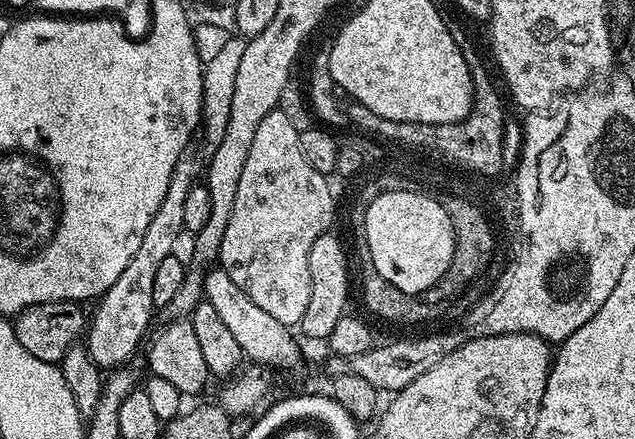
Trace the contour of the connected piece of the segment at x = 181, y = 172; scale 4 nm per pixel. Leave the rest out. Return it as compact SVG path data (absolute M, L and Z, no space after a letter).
M192 154L181 155L178 165L174 165L166 197L162 197L162 205L158 205L150 225L146 225L146 233L142 233L142 245L138 245L134 257L130 257L130 265L122 269L118 281L114 281L114 285L110 285L110 289L106 289L106 293L99 296L95 304L96 312L93 315L91 312L90 322L86 327L86 346L90 357L101 369L116 369L127 364L124 362L135 353L152 323L154 277L162 265L162 260L177 250L176 242L179 241L180 235L185 234L186 193L190 193L190 189L197 186L198 176L202 171L202 159Z

